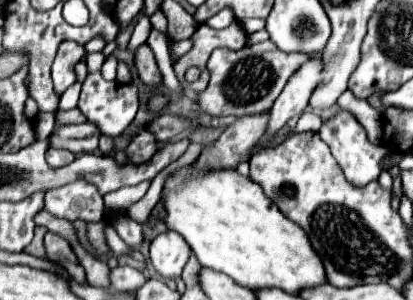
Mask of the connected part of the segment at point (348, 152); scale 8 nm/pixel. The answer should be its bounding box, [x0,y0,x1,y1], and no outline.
[320,111,390,187]

